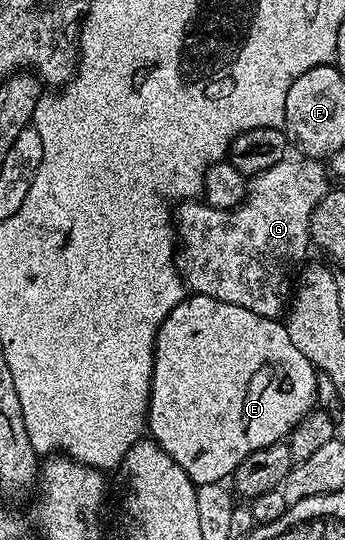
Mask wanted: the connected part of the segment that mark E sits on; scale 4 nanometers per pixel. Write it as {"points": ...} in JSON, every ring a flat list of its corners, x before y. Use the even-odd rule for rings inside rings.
{"points":[[190,294,184,301,177,303,175,309,171,309,171,313,167,313,153,346,153,376,149,389,147,431,153,442,158,443,170,455,175,465,179,465,179,469,187,473,187,477,194,485,219,483,228,480,233,470,247,457,251,457,251,453,259,449,267,449,267,445,280,443,289,435,296,424,314,406,313,398,317,395,317,377,319,378,319,375,313,363,291,343,286,324,281,319,259,317,259,313,251,313,251,309,231,305,215,297]]}

